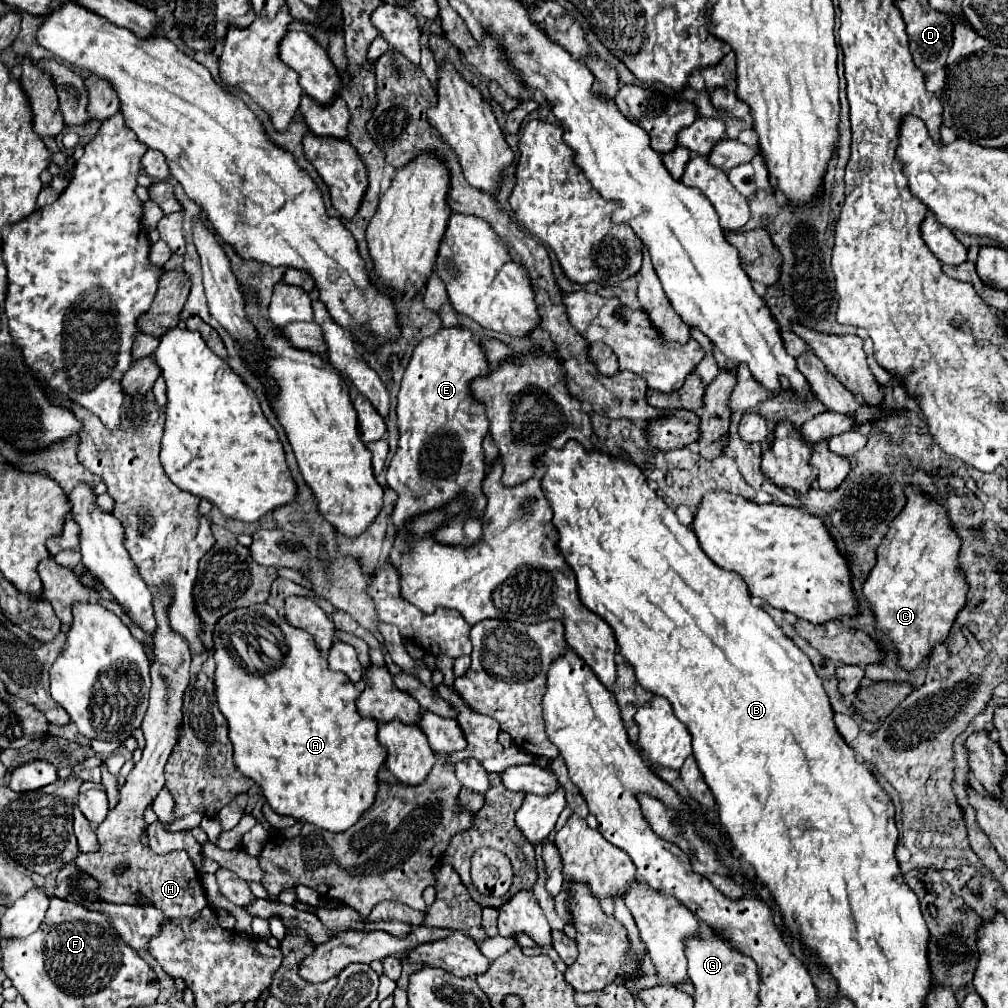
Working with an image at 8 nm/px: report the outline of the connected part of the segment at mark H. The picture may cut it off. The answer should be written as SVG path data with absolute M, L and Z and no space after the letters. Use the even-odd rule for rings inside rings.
M152 591L154 595L154 615L156 615L156 623L158 623L158 631L156 631L156 659L160 659L160 667L164 667L164 673L168 675L168 679L160 679L160 667L152 667L150 675L152 675L152 689L150 689L150 707L144 715L144 737L146 737L146 747L144 747L144 755L142 759L134 765L134 769L130 771L130 775L126 777L124 787L120 789L120 801L114 809L110 809L108 817L98 825L96 835L98 835L98 843L100 849L94 853L82 853L76 857L76 867L80 867L82 873L90 875L92 879L98 881L98 889L96 895L104 901L110 903L132 903L132 905L140 905L142 899L136 895L140 893L142 897L146 897L148 903L152 903L154 907L158 907L164 915L168 917L184 917L184 915L194 915L196 911L200 911L200 907L208 905L208 897L206 891L202 887L202 879L198 875L198 869L194 867L194 861L190 859L188 851L174 851L168 855L154 855L150 851L150 847L144 847L140 841L140 833L142 829L146 829L146 821L144 821L144 809L148 803L152 803L152 799L160 793L160 789L164 787L164 763L168 761L174 745L176 745L176 729L178 723L182 721L182 697L184 691L188 687L188 669L190 669L190 655L188 655L188 647L184 647L184 639L180 639L180 635L172 635L172 629L168 627L168 617L164 615L164 599L160 599L160 595L156 595L156 591ZM120 865L126 865L126 871L116 873L116 869Z

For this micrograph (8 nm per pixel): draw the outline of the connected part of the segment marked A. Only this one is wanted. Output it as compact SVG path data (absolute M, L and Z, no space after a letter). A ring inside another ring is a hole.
M256 603L256 605L250 605L250 607L234 609L234 611L226 613L224 617L220 617L220 621L214 625L212 641L214 641L214 659L216 659L216 675L214 675L216 701L218 701L218 707L220 707L222 715L228 721L228 737L234 745L234 763L242 771L242 775L254 779L262 787L262 793L264 793L268 805L278 815L288 815L288 817L294 817L298 821L314 823L316 827L322 827L326 831L344 831L344 829L352 827L358 821L358 815L362 815L372 805L372 799L378 791L376 773L384 765L384 747L380 747L380 743L376 739L379 723L374 719L362 718L358 715L356 699L360 697L360 691L354 687L354 683L346 675L330 671L326 659L320 653L320 649L316 649L316 641L312 639L312 635L308 635L308 631L292 627L268 603ZM258 637L270 641L272 645L276 645L278 653L262 653Z

